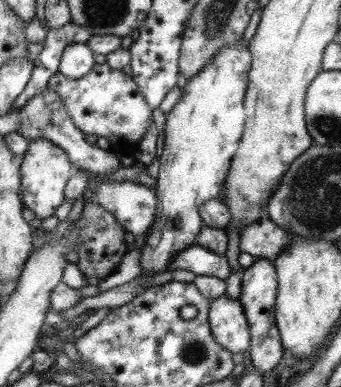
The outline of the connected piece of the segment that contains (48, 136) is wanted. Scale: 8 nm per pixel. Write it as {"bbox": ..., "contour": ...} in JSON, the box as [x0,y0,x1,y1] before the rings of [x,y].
{"bbox":[16,86,122,175],"contour":[[[47,86],[38,96],[33,96],[31,100],[25,102],[18,112],[20,119],[16,133],[23,136],[27,141],[35,139],[49,140],[65,152],[73,169],[85,169],[90,174],[97,175],[112,172],[122,166],[114,151],[107,151],[105,147],[87,143],[79,128],[73,125],[64,104],[61,103],[60,97]]]}

